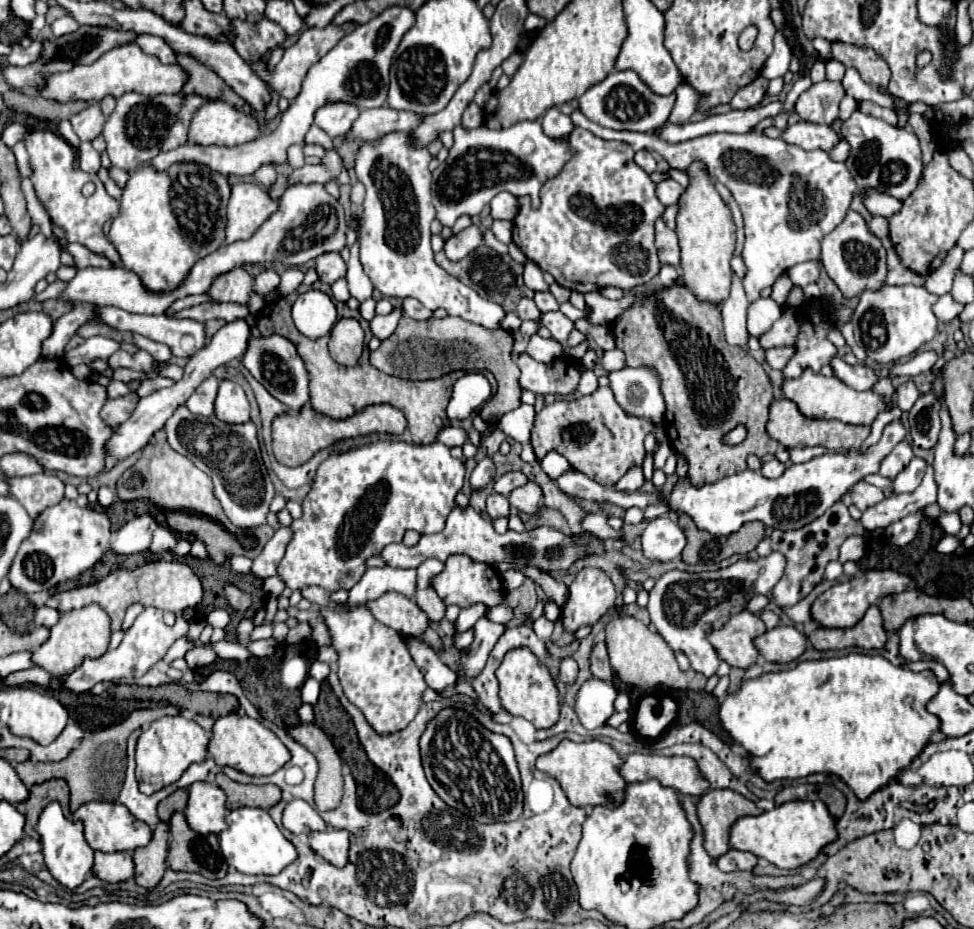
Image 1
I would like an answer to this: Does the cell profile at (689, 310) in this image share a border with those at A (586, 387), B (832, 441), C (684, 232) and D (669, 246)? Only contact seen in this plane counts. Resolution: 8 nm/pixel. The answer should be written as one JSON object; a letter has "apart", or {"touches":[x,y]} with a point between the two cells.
{"A":"apart","B":{"touches":[766,423]},"C":{"touches":[696,297]},"D":"apart"}

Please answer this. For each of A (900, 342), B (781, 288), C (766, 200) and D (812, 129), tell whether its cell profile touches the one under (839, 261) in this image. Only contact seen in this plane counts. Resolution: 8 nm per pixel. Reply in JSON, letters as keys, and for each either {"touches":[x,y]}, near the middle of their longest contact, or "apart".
{"A":{"touches":[871,290]},"B":"apart","C":{"touches":[828,233]},"D":"apart"}

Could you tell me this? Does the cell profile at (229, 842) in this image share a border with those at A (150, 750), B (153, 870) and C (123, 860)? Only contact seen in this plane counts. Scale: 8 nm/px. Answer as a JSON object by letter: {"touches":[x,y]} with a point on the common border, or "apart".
{"A":"apart","B":"apart","C":"apart"}

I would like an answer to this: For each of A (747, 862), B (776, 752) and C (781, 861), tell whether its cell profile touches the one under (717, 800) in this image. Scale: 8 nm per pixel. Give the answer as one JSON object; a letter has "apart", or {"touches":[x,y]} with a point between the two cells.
{"A":{"touches":[723,854]},"B":"apart","C":{"touches":[734,822]}}

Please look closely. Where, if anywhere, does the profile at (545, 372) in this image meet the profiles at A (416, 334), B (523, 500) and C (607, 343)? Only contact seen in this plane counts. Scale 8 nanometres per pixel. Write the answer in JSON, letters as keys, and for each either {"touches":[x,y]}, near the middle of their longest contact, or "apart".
{"A":{"touches":[519,372]},"B":"apart","C":"apart"}

